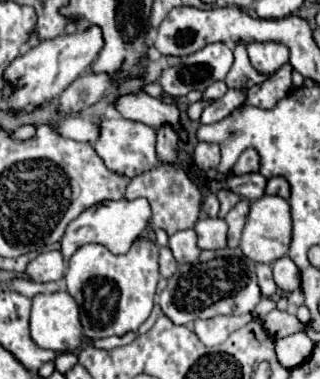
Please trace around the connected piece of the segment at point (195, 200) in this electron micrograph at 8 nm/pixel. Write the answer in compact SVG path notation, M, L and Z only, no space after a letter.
M159 162L159 166L153 168L151 172L143 172L143 174L129 180L125 198L127 200L145 198L151 206L151 212L153 212L151 220L149 220L149 226L153 230L163 228L171 236L177 230L185 230L185 228L195 226L195 222L201 216L201 204L203 204L203 194L205 192L207 192L205 184L197 182L189 174L187 168L183 168L179 164L171 164L171 162Z

